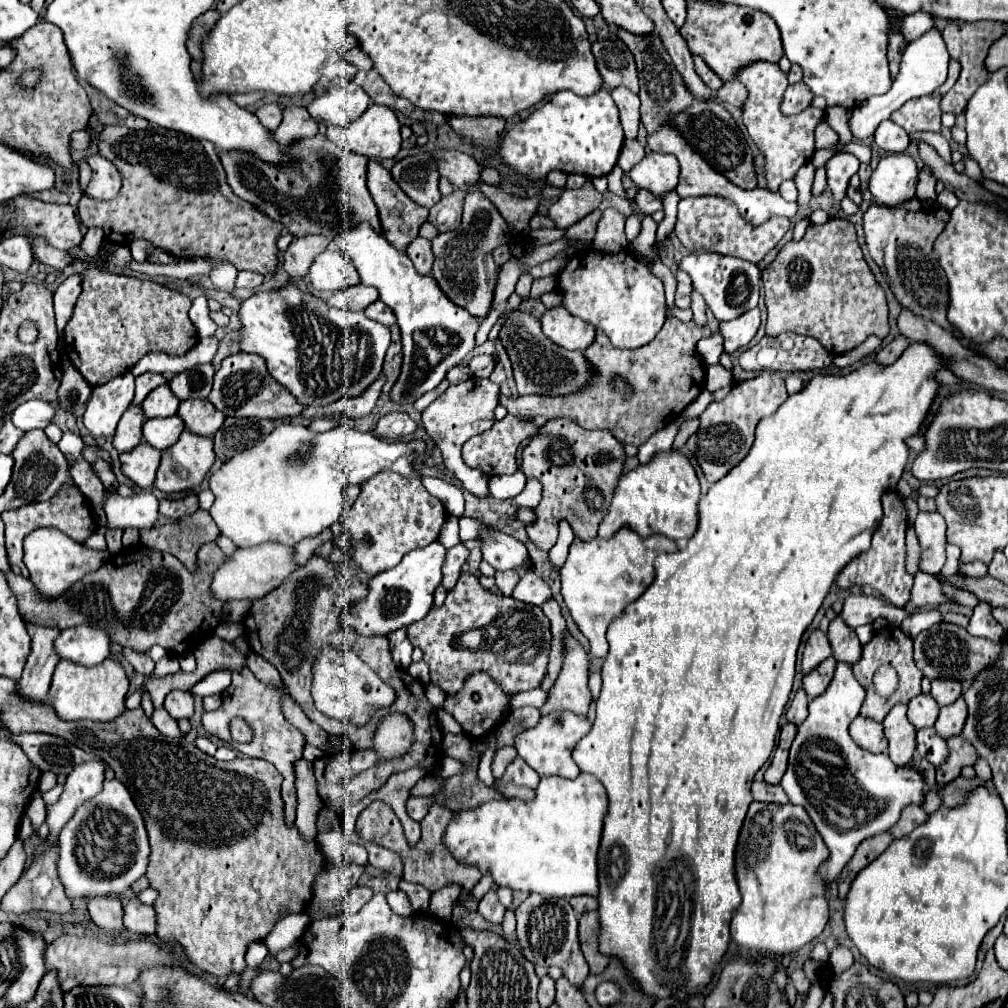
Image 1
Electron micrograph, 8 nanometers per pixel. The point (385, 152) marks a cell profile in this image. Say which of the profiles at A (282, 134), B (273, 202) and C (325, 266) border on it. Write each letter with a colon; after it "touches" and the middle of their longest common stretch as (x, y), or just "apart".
A: apart
B: touches (359, 154)
C: apart

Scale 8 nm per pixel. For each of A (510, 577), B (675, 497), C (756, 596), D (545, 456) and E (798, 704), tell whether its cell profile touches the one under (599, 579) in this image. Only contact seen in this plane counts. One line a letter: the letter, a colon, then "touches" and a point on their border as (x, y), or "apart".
A: apart
B: touches (618, 532)
C: touches (626, 606)
D: touches (585, 539)
E: apart

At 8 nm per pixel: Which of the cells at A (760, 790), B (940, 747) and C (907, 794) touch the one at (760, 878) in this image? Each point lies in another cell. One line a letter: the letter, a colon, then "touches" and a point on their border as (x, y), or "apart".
A: touches (770, 802)
B: apart
C: touches (818, 833)

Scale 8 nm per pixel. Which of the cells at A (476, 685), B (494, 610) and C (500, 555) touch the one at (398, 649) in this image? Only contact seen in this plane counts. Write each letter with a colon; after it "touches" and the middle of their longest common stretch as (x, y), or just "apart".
A: apart
B: touches (408, 638)
C: apart

